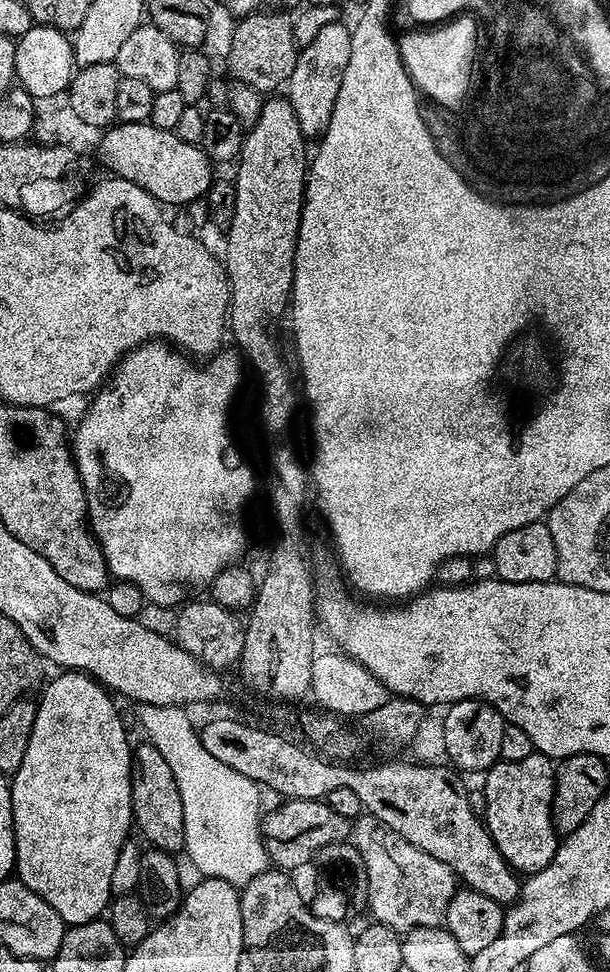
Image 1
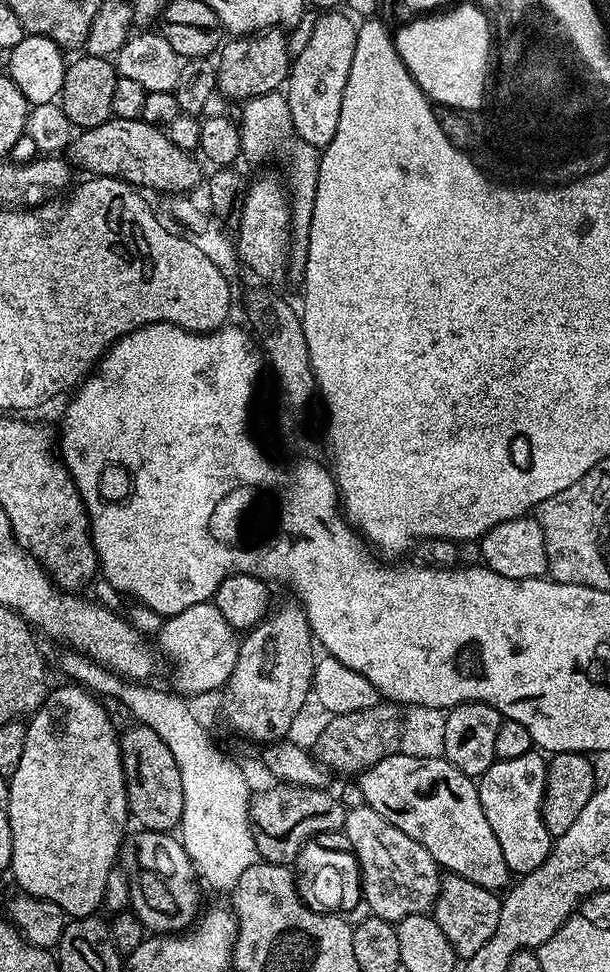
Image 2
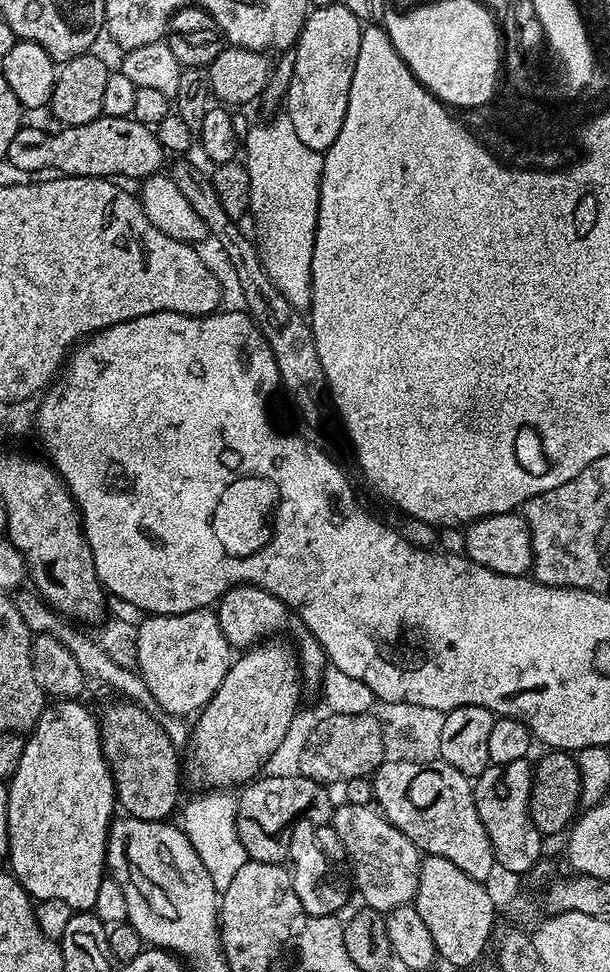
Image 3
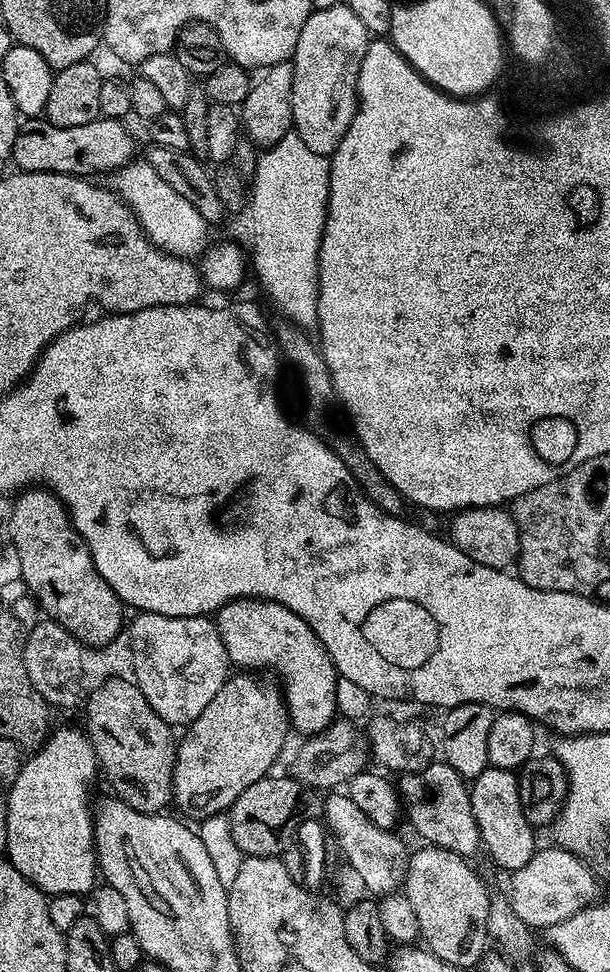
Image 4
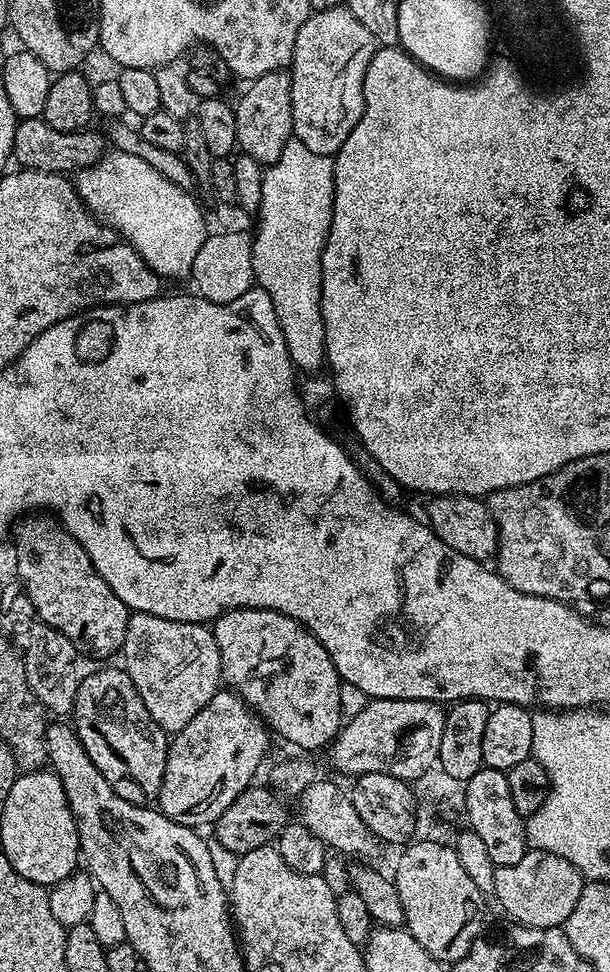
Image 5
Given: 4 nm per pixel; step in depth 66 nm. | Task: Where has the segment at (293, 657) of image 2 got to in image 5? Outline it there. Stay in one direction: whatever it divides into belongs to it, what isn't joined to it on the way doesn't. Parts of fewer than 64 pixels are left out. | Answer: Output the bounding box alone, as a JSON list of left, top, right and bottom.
[158,690,270,829]

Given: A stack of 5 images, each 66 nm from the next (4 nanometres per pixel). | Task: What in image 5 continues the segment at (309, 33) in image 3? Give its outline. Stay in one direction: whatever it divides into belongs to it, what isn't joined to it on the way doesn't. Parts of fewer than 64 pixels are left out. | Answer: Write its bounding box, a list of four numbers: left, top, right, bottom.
[290,6,378,157]

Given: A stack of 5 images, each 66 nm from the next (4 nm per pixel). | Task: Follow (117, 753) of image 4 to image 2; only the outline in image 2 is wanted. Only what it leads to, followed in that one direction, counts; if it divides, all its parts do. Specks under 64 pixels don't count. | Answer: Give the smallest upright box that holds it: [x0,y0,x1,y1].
[119,722,184,833]

